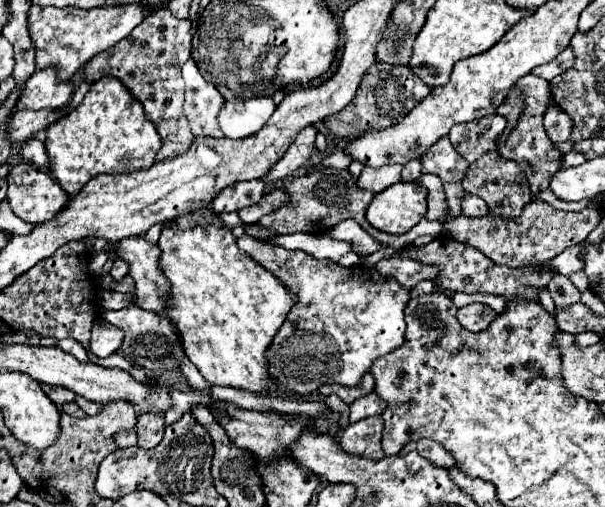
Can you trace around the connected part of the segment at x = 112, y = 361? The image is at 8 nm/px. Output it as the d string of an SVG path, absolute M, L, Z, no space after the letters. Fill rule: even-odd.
M113 353L106 358L93 357L93 355L89 355L89 359L92 363L104 367L121 367L121 369L127 369L129 373L133 373L133 377L137 377L137 381L147 381L147 377L141 373L141 369L133 367L133 363L131 363L131 361L127 363L127 359L123 361L123 355ZM119 359L121 359L121 361L119 361Z

